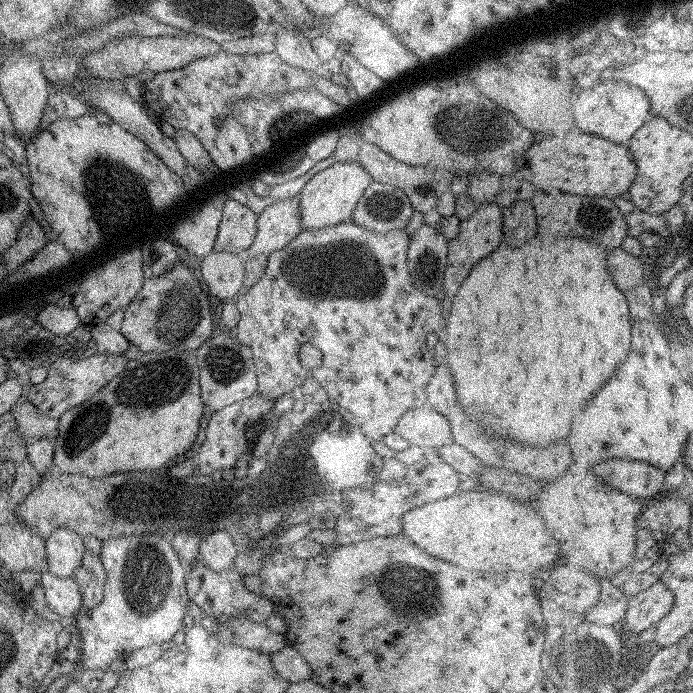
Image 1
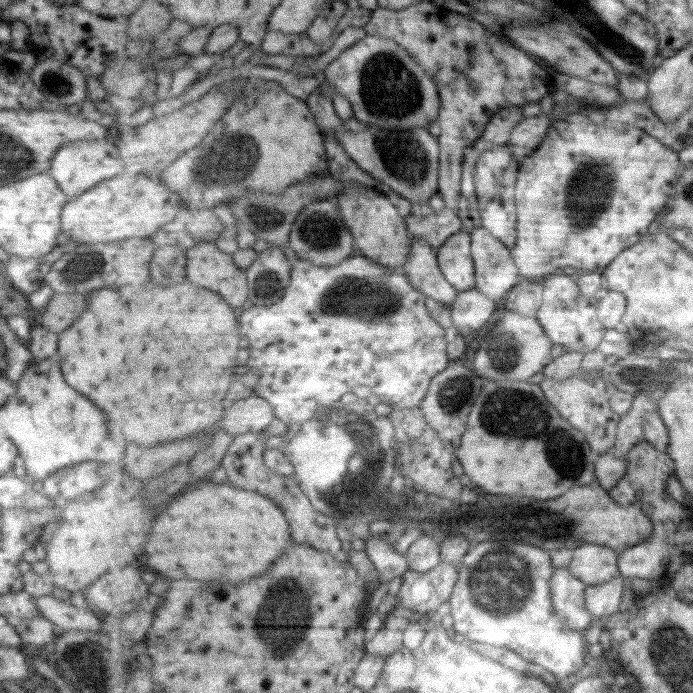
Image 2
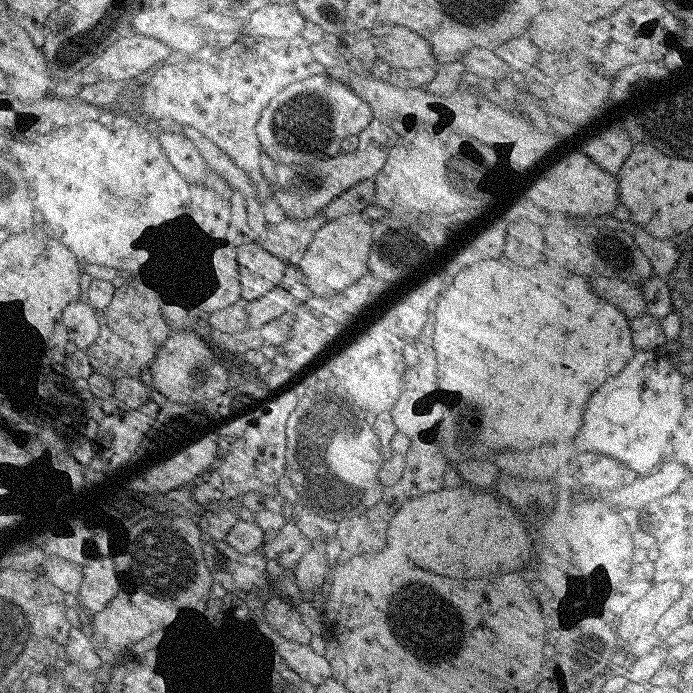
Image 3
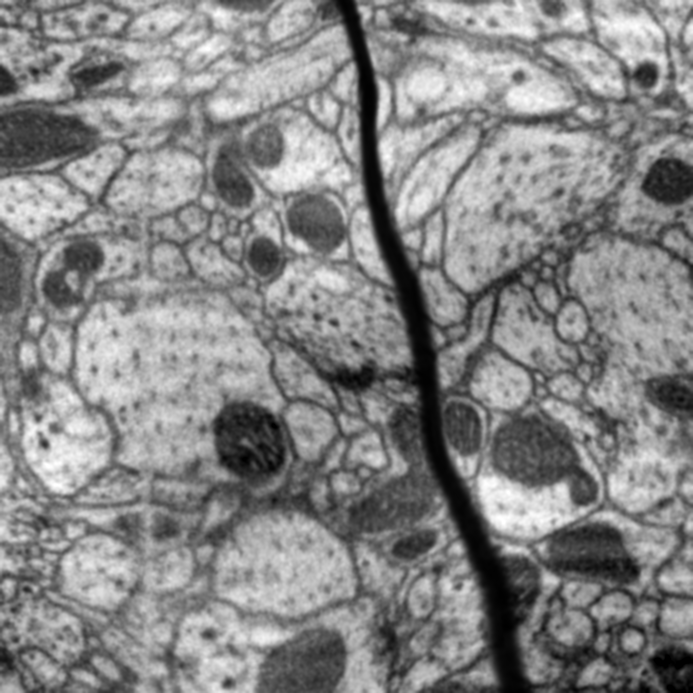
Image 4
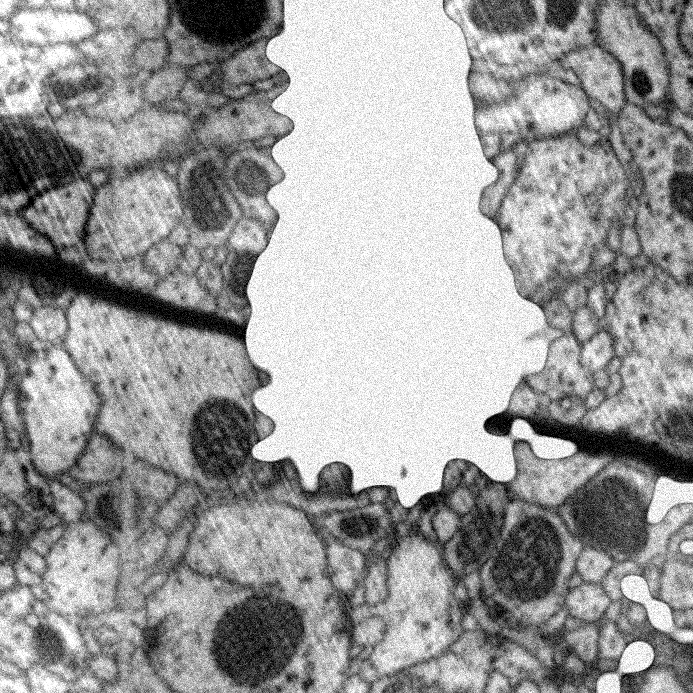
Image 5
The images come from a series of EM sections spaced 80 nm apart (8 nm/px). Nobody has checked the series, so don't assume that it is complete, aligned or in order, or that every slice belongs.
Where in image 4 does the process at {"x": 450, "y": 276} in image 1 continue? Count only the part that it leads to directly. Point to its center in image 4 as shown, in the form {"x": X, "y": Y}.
{"x": 210, "y": 261}

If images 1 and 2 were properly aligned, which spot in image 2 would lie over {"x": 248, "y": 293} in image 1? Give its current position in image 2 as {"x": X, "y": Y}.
{"x": 440, "y": 327}

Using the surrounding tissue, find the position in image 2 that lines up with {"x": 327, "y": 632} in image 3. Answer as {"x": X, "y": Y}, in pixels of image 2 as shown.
{"x": 357, "y": 641}

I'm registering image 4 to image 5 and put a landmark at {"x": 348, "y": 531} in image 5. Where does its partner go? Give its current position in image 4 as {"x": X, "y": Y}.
{"x": 392, "y": 555}

